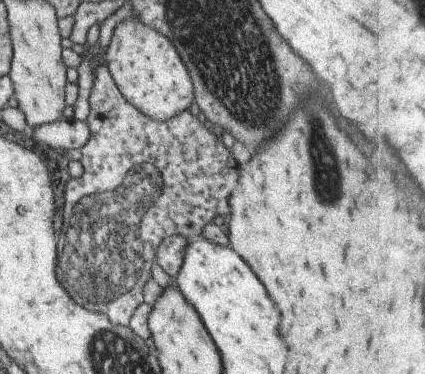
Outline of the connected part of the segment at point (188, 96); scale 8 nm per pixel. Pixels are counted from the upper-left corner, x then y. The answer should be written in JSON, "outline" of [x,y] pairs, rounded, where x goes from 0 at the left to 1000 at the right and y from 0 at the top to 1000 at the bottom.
{"outline":[[[327,51],[278,61],[249,128],[254,184],[285,251],[334,302],[369,321],[393,321],[445,291],[456,270],[456,230],[438,171],[398,99]]]}

